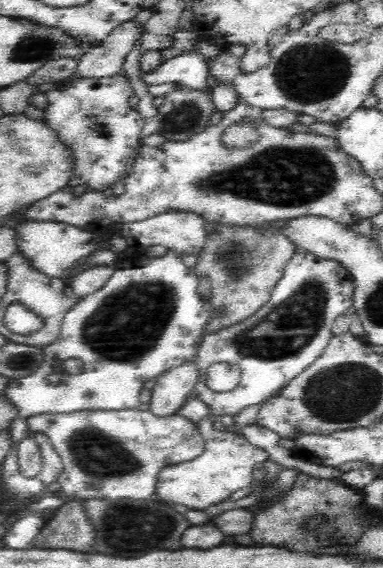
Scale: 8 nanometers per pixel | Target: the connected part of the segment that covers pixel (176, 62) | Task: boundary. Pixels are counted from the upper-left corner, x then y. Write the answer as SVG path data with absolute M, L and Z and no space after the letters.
M184 52L164 61L164 65L160 65L156 71L142 73L140 82L147 86L163 83L179 84L180 87L195 88L196 91L211 95L210 87L204 83L210 75L209 66L202 54Z

